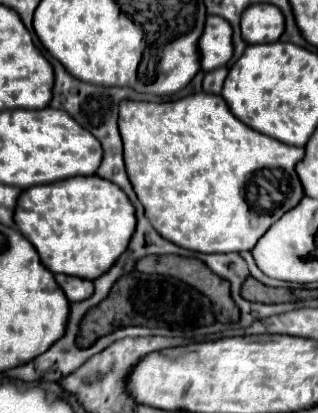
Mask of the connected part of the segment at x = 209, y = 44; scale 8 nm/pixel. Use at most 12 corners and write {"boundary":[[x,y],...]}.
{"boundary":[[208,16],[200,38],[202,70],[224,66],[232,54],[232,26]]}

